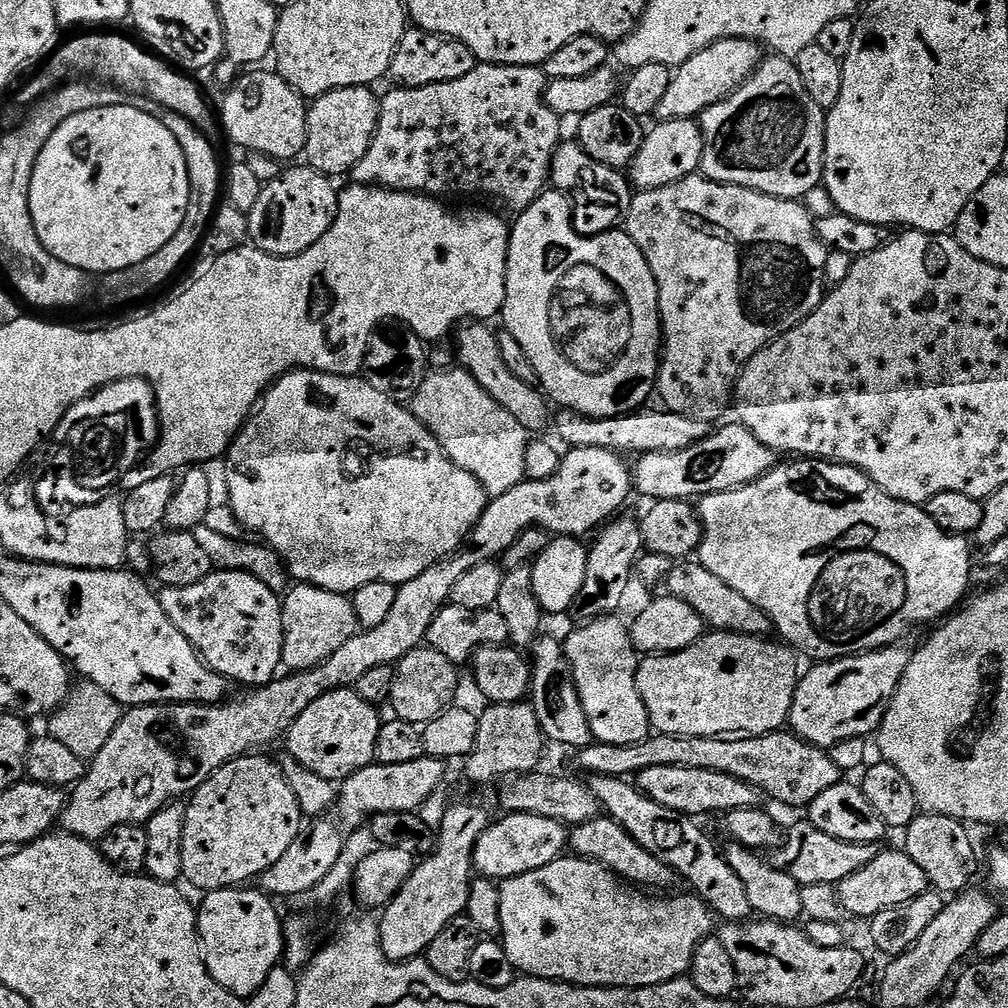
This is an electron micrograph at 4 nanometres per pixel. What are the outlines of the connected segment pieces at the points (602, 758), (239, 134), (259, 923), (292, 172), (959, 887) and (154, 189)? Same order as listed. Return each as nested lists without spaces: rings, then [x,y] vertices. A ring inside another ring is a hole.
[[[788,730],[767,732],[765,736],[746,736],[743,738],[717,738],[714,736],[662,736],[649,735],[647,740],[637,744],[602,744],[593,742],[579,749],[580,764],[593,776],[617,776],[623,778],[635,777],[642,770],[650,766],[682,766],[683,768],[697,768],[698,770],[714,770],[722,774],[730,774],[747,784],[753,784],[761,793],[773,796],[780,804],[789,804],[792,808],[807,809],[809,804],[822,794],[822,790],[830,790],[830,786],[841,783],[842,773],[838,766],[834,766],[823,748],[815,748],[807,744],[799,736]]]
[[[252,70],[249,76],[244,76],[228,92],[224,100],[224,120],[222,116],[222,128],[228,131],[228,136],[248,152],[261,152],[270,158],[281,162],[299,157],[306,146],[306,122],[308,121],[308,108],[299,92],[284,81],[275,71],[260,72],[264,70]]]
[[[233,886],[230,888],[220,888],[217,892],[207,893],[203,897],[204,901],[198,904],[198,935],[202,941],[202,951],[204,953],[204,963],[208,966],[208,973],[214,977],[217,984],[222,985],[228,992],[233,992],[235,996],[247,998],[252,996],[258,990],[258,986],[262,986],[262,982],[266,982],[266,974],[270,974],[270,970],[274,970],[281,963],[284,955],[284,925],[282,916],[276,913],[273,897],[265,894],[263,891],[257,890],[252,886]]]
[[[307,166],[281,171],[277,180],[261,187],[254,210],[248,212],[251,243],[271,256],[296,256],[314,246],[336,221],[340,197],[332,184],[329,177]]]
[[[918,814],[910,826],[903,829],[903,851],[926,874],[929,885],[941,894],[959,894],[969,887],[976,872],[976,844],[972,841],[969,825],[942,814]]]
[[[121,102],[114,106],[106,106],[98,110],[86,110],[82,114],[74,114],[74,118],[66,118],[54,134],[42,146],[42,154],[38,154],[38,162],[34,166],[34,174],[30,182],[30,214],[34,218],[34,230],[54,254],[56,260],[66,262],[70,266],[80,268],[89,274],[107,274],[109,272],[121,272],[130,266],[138,266],[138,262],[146,262],[150,254],[158,254],[170,238],[174,238],[174,233],[178,231],[178,226],[182,226],[182,218],[186,218],[187,202],[190,200],[190,178],[187,177],[186,158],[183,157],[182,146],[178,144],[170,130],[166,130],[163,119],[159,115],[151,116],[148,112],[143,112],[140,108],[135,108],[132,104]]]

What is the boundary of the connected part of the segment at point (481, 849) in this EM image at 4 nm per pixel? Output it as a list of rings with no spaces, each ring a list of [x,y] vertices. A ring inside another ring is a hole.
[[[525,812],[501,815],[501,820],[489,823],[487,830],[474,846],[472,863],[481,877],[503,882],[512,876],[538,870],[550,862],[561,859],[570,840],[567,827],[550,818],[531,816]]]

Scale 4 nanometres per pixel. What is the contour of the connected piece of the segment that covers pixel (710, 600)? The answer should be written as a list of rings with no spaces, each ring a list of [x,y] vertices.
[[[699,562],[677,563],[668,575],[666,588],[671,595],[686,602],[686,606],[694,606],[696,613],[713,632],[739,632],[741,636],[764,638],[773,631],[772,620],[761,608],[742,598],[734,586],[726,586],[718,574],[710,574],[710,570],[706,570],[706,566]]]

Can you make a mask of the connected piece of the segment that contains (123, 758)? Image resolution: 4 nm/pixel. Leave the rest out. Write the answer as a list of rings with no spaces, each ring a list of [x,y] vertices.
[[[568,448],[563,453],[558,470],[550,478],[525,479],[523,484],[514,486],[514,490],[506,490],[506,494],[491,497],[482,518],[478,518],[474,530],[466,537],[460,549],[448,559],[430,566],[430,570],[418,574],[418,578],[397,587],[394,606],[390,614],[386,614],[386,622],[382,622],[382,626],[357,631],[356,636],[346,642],[346,646],[334,650],[334,654],[330,654],[326,662],[310,670],[281,675],[269,684],[245,691],[248,693],[241,700],[229,699],[218,704],[170,704],[166,710],[161,711],[164,712],[161,716],[156,713],[159,711],[154,704],[129,707],[121,715],[114,734],[106,738],[106,746],[102,746],[102,750],[98,750],[96,757],[87,765],[88,773],[81,775],[71,789],[64,805],[64,813],[58,821],[59,827],[64,827],[61,829],[69,836],[81,836],[84,840],[99,842],[110,830],[114,830],[114,826],[144,824],[172,802],[168,800],[175,796],[187,797],[195,792],[202,786],[202,782],[211,778],[224,764],[249,755],[253,750],[263,749],[260,748],[263,744],[268,744],[279,736],[281,739],[298,718],[298,714],[302,714],[302,710],[306,710],[310,702],[318,702],[322,694],[336,688],[352,688],[358,678],[362,678],[366,670],[374,670],[374,666],[399,664],[402,657],[425,643],[434,618],[451,601],[455,584],[476,566],[499,561],[527,528],[544,528],[556,536],[584,538],[587,537],[587,532],[595,533],[601,525],[611,521],[621,511],[619,508],[627,502],[628,495],[633,495],[634,492],[632,468],[624,460],[627,459],[621,453],[610,450]]]

